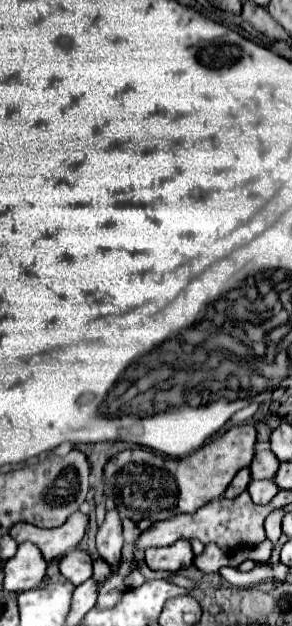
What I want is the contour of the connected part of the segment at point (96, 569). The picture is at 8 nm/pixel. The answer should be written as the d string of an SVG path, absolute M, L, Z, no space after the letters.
M95 555L95 557L93 557L93 577L97 579L99 585L101 585L101 581L105 579L105 575L109 575L109 571L111 571L111 567L109 567L99 555Z

